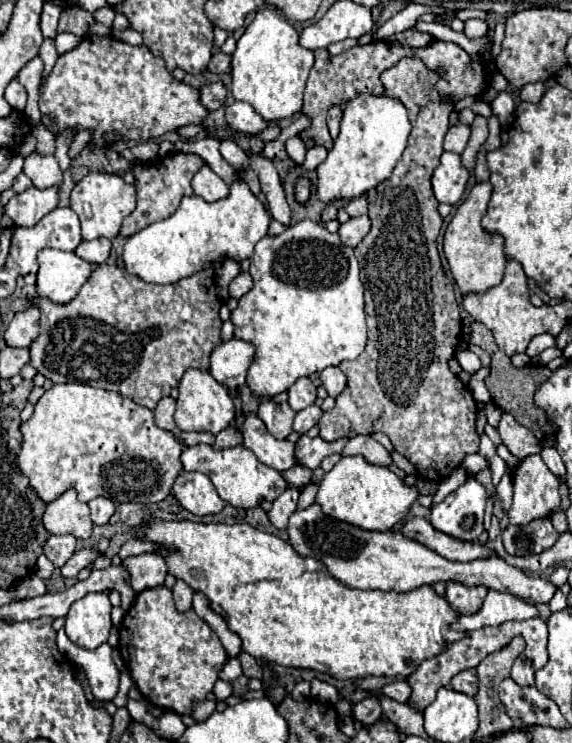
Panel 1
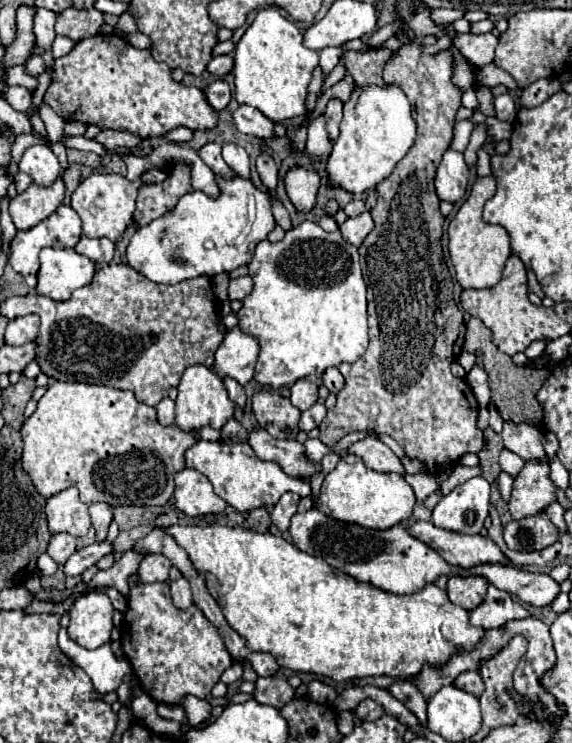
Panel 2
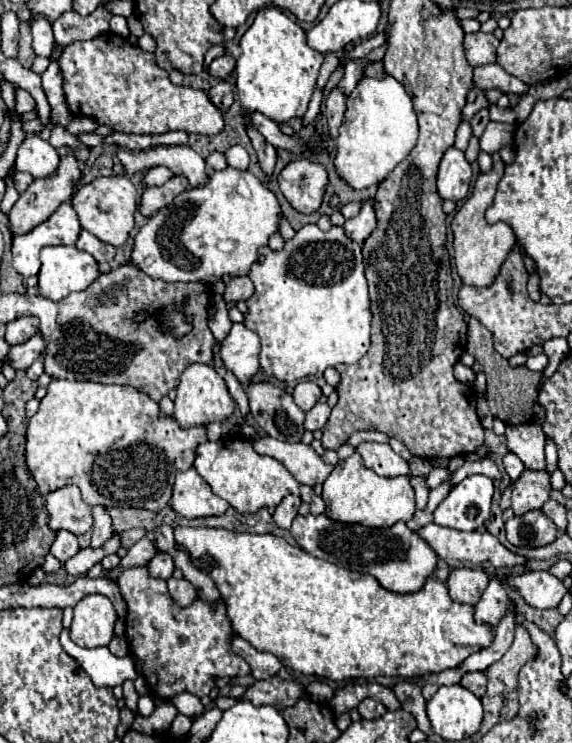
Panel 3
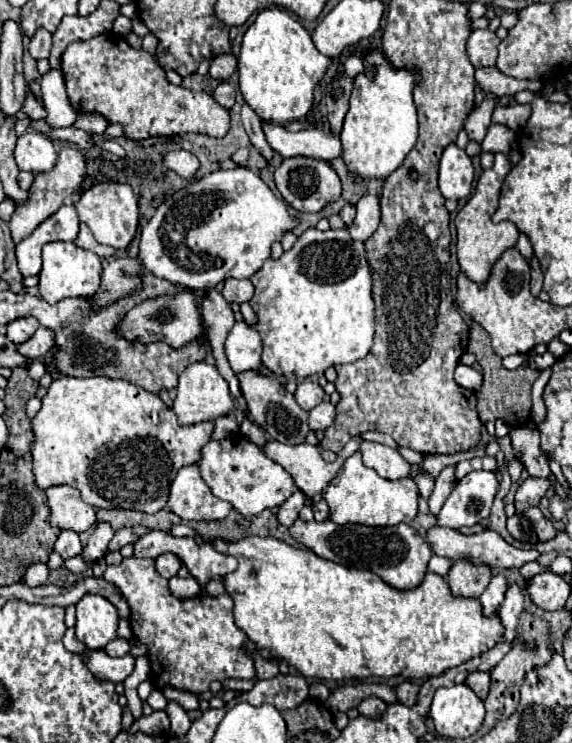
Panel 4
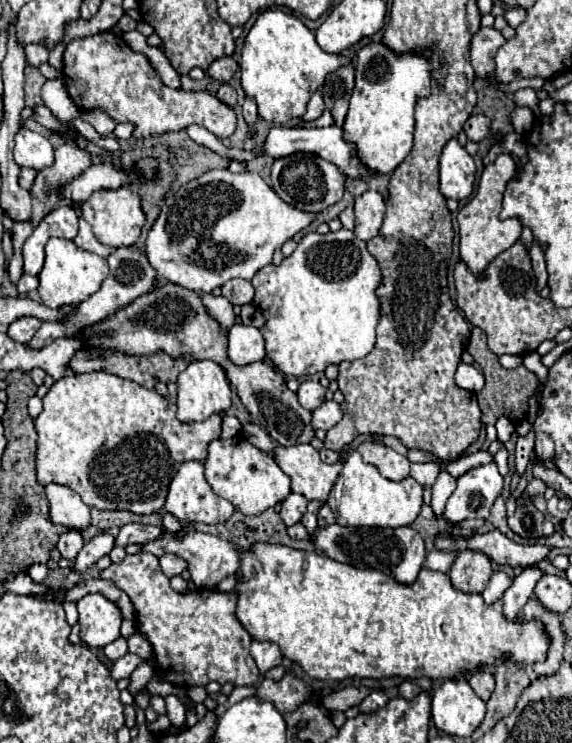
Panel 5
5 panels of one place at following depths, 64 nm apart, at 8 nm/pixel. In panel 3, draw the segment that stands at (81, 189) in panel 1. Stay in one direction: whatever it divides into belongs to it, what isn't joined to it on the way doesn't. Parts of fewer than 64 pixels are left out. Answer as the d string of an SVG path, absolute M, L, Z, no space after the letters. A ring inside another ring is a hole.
M157 166L146 173L142 179L142 184L147 187L162 186L172 178L172 176L174 176L174 174L168 168L164 166ZM100 176L90 184L82 186L74 198L72 206L78 212L80 224L84 230L100 238L102 242L110 242L112 246L122 246L134 226L134 214L138 210L136 202L136 186L128 176Z

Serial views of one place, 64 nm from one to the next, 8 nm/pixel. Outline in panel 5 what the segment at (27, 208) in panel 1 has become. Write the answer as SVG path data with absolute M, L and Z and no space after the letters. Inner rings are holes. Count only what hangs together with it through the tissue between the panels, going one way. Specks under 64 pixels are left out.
M66 142L66 144L62 144L60 148L56 148L56 160L54 160L54 164L38 172L38 176L36 176L36 180L34 180L34 186L32 186L32 190L30 190L30 194L32 194L32 216L30 216L30 220L24 220L24 222L14 220L14 228L12 228L14 256L12 256L10 264L8 264L8 276L10 276L10 280L12 280L14 284L16 284L16 282L20 280L20 276L22 276L22 254L20 254L20 252L22 252L22 244L24 244L26 238L32 234L32 230L40 224L40 220L42 220L48 212L52 212L52 210L62 202L62 188L64 188L68 182L72 182L74 178L78 178L86 168L90 168L90 164L92 164L92 162L90 162L90 154L88 154L84 148L80 148L76 142Z

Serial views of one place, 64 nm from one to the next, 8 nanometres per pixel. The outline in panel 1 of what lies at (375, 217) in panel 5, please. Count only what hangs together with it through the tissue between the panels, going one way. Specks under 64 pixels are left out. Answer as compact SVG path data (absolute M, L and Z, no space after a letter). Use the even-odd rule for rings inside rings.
M360 216L360 218L350 218L346 224L342 224L338 234L340 234L342 244L354 248L368 232L370 232L370 218Z

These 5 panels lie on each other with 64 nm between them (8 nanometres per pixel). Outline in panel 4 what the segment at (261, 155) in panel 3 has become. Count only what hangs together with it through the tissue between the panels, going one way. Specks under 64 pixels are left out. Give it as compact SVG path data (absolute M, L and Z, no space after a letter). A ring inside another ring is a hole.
M248 104L242 106L242 124L244 124L244 130L246 130L250 142L254 144L254 148L256 148L266 160L272 160L274 150L268 146L268 142L266 142L266 138L264 138L260 118L256 116L256 112L254 112Z

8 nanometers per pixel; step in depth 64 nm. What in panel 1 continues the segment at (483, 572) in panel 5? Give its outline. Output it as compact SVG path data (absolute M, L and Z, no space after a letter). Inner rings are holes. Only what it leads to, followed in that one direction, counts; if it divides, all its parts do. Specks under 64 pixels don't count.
M458 582L446 584L446 600L460 614L478 612L486 592L488 590L484 586L466 586L466 584L458 584Z

